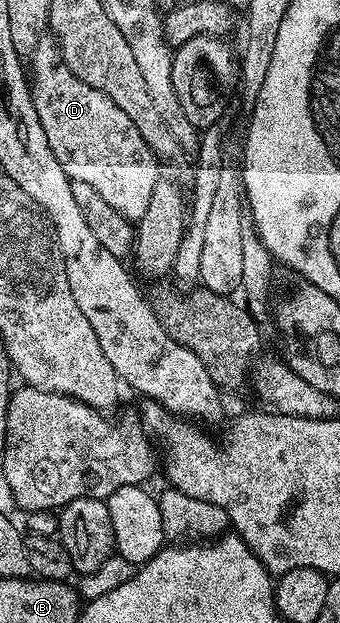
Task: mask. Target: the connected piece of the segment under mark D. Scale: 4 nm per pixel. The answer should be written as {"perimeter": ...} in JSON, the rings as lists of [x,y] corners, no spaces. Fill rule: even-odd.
{"perimeter":[[[47,32],[43,34],[40,44],[36,44],[36,52],[32,59],[32,85],[30,91],[34,97],[36,104],[36,116],[40,116],[40,124],[44,124],[44,136],[48,136],[48,144],[52,148],[52,152],[56,152],[56,160],[60,160],[60,168],[64,168],[64,172],[69,176],[71,182],[83,182],[84,184],[92,184],[92,188],[96,188],[100,192],[100,196],[104,196],[104,200],[116,212],[120,212],[124,217],[137,220],[142,218],[148,212],[148,206],[152,200],[152,190],[156,188],[160,177],[160,163],[155,158],[150,146],[144,144],[144,136],[140,136],[140,132],[136,132],[136,124],[132,124],[132,120],[128,120],[128,116],[124,112],[120,112],[120,108],[116,108],[116,104],[112,104],[112,100],[108,100],[108,96],[104,96],[104,92],[100,92],[96,88],[92,88],[88,84],[84,84],[84,80],[80,80],[73,72],[70,71],[62,62],[62,54],[58,50],[58,43],[54,40],[54,35]]]}

